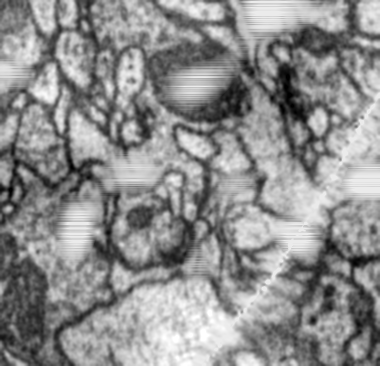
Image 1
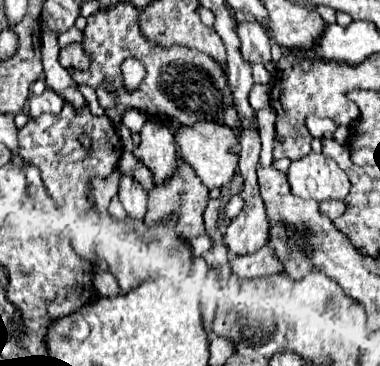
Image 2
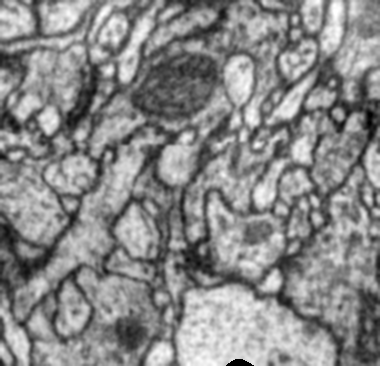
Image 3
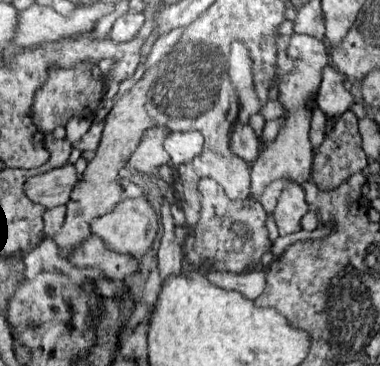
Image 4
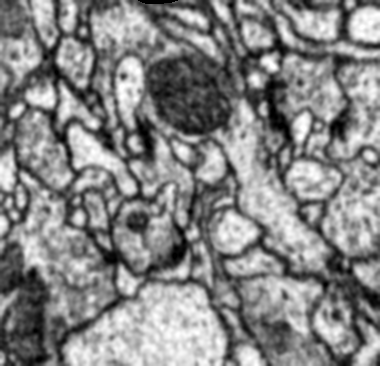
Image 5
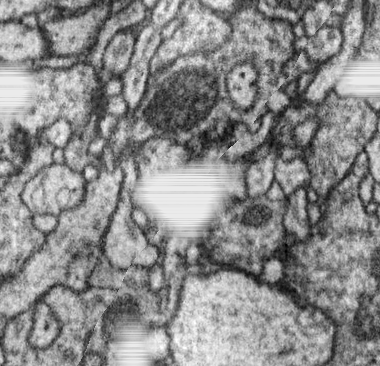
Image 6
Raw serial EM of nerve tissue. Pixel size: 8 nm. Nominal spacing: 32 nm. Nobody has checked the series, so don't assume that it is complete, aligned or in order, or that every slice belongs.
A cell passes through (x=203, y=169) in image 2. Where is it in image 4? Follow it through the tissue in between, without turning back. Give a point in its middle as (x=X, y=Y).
(x=151, y=154)

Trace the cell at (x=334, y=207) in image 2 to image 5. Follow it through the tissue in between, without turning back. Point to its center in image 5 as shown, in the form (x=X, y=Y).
(x=312, y=210)

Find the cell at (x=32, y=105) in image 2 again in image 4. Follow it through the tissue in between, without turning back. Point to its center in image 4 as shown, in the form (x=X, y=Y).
(x=334, y=101)

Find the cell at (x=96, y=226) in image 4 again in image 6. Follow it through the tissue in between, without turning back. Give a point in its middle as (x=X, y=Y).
(x=127, y=246)

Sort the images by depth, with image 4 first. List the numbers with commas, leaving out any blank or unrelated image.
4, 1, 5, 3, 6, 2

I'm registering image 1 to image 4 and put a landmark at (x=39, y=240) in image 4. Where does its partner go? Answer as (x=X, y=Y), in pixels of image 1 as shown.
(x=338, y=246)

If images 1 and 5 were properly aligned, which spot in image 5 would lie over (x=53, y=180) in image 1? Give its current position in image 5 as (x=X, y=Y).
(x=56, y=186)

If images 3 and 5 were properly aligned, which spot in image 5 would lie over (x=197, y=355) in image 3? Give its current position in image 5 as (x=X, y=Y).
(x=199, y=357)

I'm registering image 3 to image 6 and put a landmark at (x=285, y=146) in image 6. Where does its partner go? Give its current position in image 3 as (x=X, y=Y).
(x=287, y=160)

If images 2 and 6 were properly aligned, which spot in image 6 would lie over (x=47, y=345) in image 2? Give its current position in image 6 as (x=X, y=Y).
(x=339, y=336)

